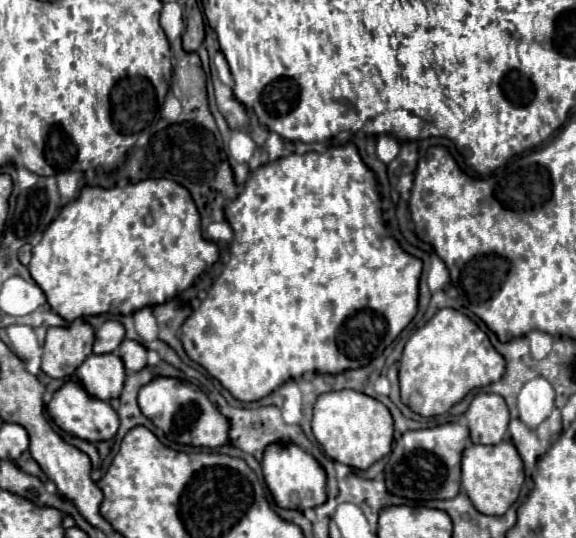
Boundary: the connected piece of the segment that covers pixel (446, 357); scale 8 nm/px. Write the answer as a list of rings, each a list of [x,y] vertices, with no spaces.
[[[442,308],[404,346],[398,372],[402,402],[420,416],[438,416],[448,412],[474,388],[498,382],[504,372],[506,360],[490,344],[486,332],[466,314]]]

